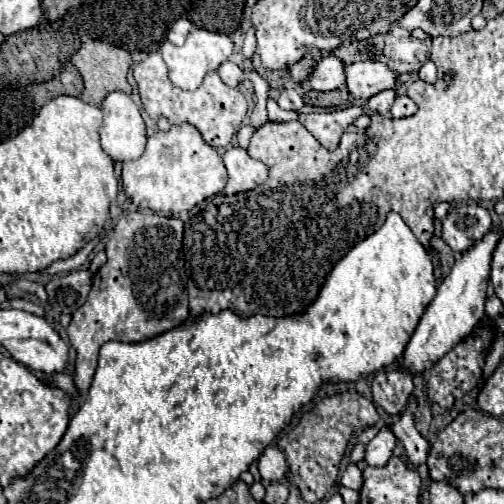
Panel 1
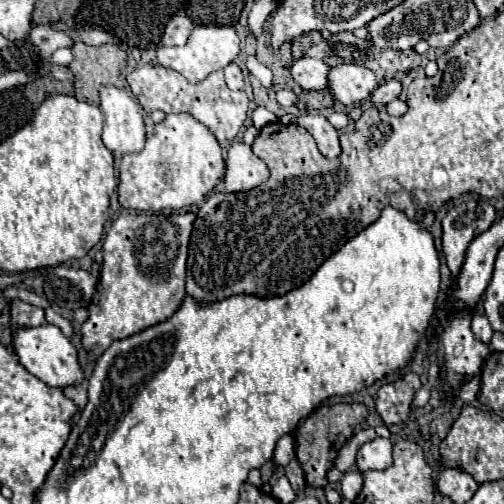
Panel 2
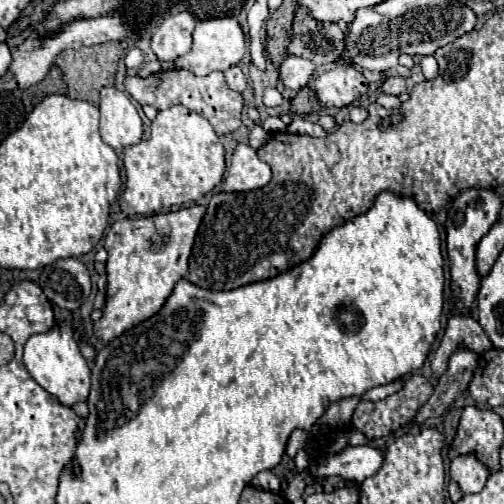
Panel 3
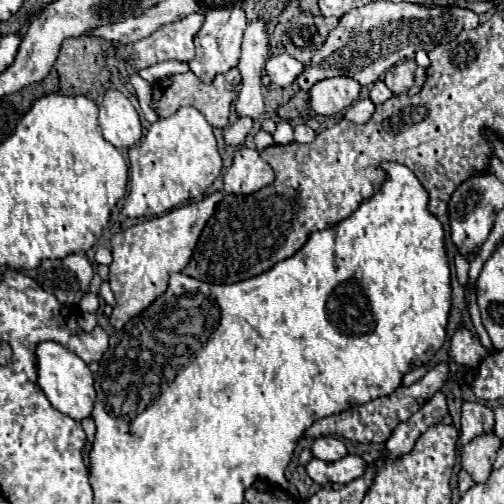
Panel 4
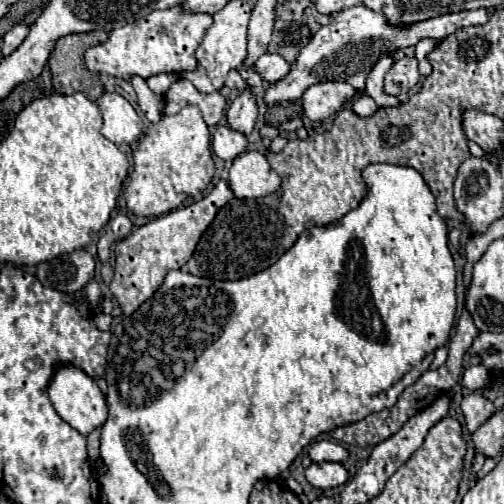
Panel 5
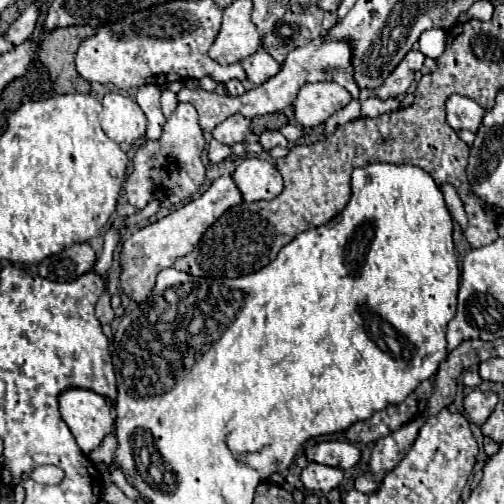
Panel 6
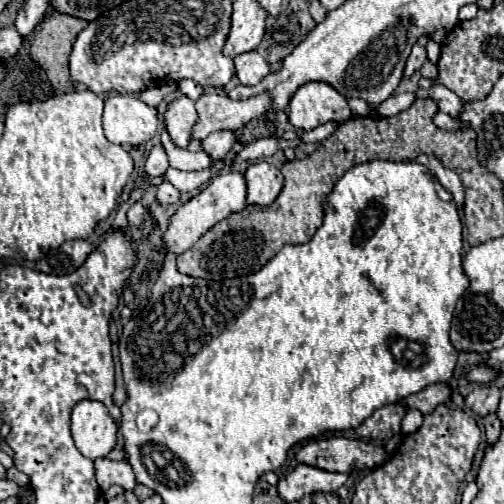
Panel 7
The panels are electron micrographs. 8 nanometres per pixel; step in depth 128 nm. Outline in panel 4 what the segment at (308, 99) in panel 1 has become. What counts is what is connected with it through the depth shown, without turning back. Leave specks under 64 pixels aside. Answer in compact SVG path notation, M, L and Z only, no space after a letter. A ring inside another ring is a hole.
M298 92L290 102L282 104L276 114L282 120L292 120L296 116L306 116L308 114L308 92Z

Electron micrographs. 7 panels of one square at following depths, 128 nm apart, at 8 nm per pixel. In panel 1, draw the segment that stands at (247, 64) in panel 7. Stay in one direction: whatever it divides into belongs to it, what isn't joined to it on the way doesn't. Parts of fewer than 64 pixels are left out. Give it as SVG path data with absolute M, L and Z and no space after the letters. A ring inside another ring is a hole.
M326 56L318 60L312 72L308 74L304 86L318 90L318 92L344 88L344 64L334 56Z

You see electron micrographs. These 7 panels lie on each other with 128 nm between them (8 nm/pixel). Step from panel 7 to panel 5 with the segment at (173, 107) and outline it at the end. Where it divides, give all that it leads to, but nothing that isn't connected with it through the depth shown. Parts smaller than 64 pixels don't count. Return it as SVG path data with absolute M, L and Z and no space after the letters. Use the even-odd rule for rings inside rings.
M196 106L182 108L178 114L164 116L158 124L152 124L148 132L140 138L138 148L134 150L134 170L124 186L124 198L126 198L128 210L136 216L162 216L192 198L200 198L202 196L200 192L210 184L212 176L214 176L214 162L210 156L208 126L204 124L200 110Z

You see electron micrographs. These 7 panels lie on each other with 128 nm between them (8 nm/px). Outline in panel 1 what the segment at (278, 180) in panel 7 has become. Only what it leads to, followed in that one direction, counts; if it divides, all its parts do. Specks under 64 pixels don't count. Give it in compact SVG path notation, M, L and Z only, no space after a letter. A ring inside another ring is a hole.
M240 146L226 150L226 154L222 158L224 158L224 166L228 170L228 184L224 188L224 194L228 194L228 196L254 190L256 186L264 184L264 180L268 178L266 164L250 158L248 152Z

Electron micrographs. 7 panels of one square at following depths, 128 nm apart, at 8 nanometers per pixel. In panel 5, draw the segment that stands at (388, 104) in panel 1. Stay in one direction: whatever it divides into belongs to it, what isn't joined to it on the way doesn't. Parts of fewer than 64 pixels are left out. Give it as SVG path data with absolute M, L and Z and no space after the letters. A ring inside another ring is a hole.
M402 56L396 60L396 64L386 74L384 94L388 94L388 96L406 94L412 86L418 84L418 80L420 80L418 60L414 56Z

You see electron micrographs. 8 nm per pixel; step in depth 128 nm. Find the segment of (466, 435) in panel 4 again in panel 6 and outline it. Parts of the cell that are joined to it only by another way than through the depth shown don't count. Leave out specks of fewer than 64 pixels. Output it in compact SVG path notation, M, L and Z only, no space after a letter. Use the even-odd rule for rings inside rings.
M472 390L466 398L464 398L464 410L466 414L474 420L474 424L482 426L488 416L492 414L494 406L498 402L498 396L494 392L480 392L480 390Z

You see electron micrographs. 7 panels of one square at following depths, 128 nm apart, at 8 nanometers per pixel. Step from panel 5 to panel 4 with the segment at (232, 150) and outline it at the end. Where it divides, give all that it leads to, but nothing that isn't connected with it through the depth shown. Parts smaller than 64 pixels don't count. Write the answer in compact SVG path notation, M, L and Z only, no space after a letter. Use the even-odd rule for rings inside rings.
M240 118L238 122L234 122L234 124L230 124L228 128L222 130L222 138L228 146L242 146L246 136L250 134L250 128L252 128L252 120Z

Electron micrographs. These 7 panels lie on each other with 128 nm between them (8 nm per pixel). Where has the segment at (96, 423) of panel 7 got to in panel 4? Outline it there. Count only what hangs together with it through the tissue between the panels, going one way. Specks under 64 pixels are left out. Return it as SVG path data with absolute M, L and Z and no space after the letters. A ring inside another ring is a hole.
M42 342L36 348L36 360L38 360L38 386L44 390L50 404L70 416L76 422L82 422L92 416L94 402L96 402L96 390L94 390L94 378L90 368L70 350L56 342Z

